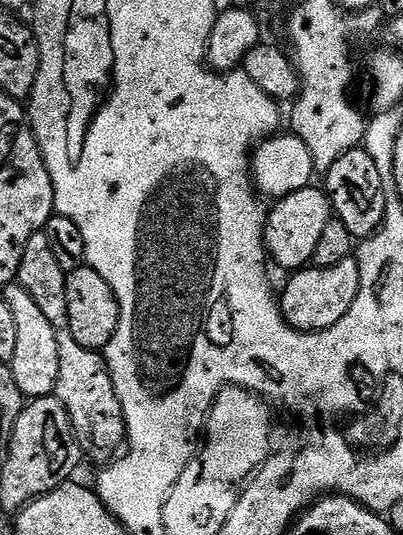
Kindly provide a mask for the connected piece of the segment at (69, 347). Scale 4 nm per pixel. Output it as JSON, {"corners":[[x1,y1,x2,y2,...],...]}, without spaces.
{"corners":[[43,230,37,232,23,250,16,283,21,284,31,298,35,298,39,310,43,310,43,318,48,318,51,326,55,326,59,338,59,382,55,395,59,402,63,402,71,418,73,433,82,453,88,459,90,456,97,466,105,466,126,447,125,419,104,355,79,346,79,342,71,338,71,326,67,322,66,275,51,250,47,234]]}

